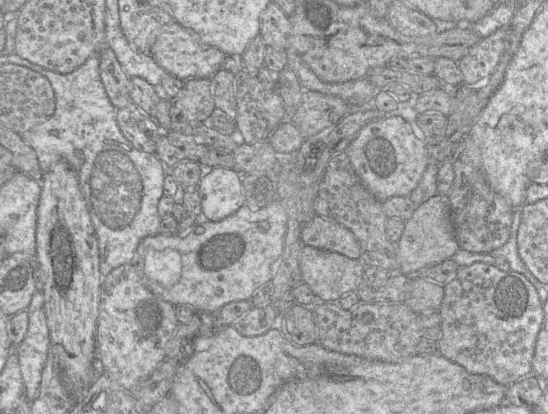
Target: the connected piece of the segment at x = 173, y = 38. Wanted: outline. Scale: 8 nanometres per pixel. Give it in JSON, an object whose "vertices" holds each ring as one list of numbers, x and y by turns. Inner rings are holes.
{"vertices":[[177,22,164,26,151,49,150,55,160,67,182,81,211,79,221,70,227,58,224,52,205,43,197,32,183,27]]}

